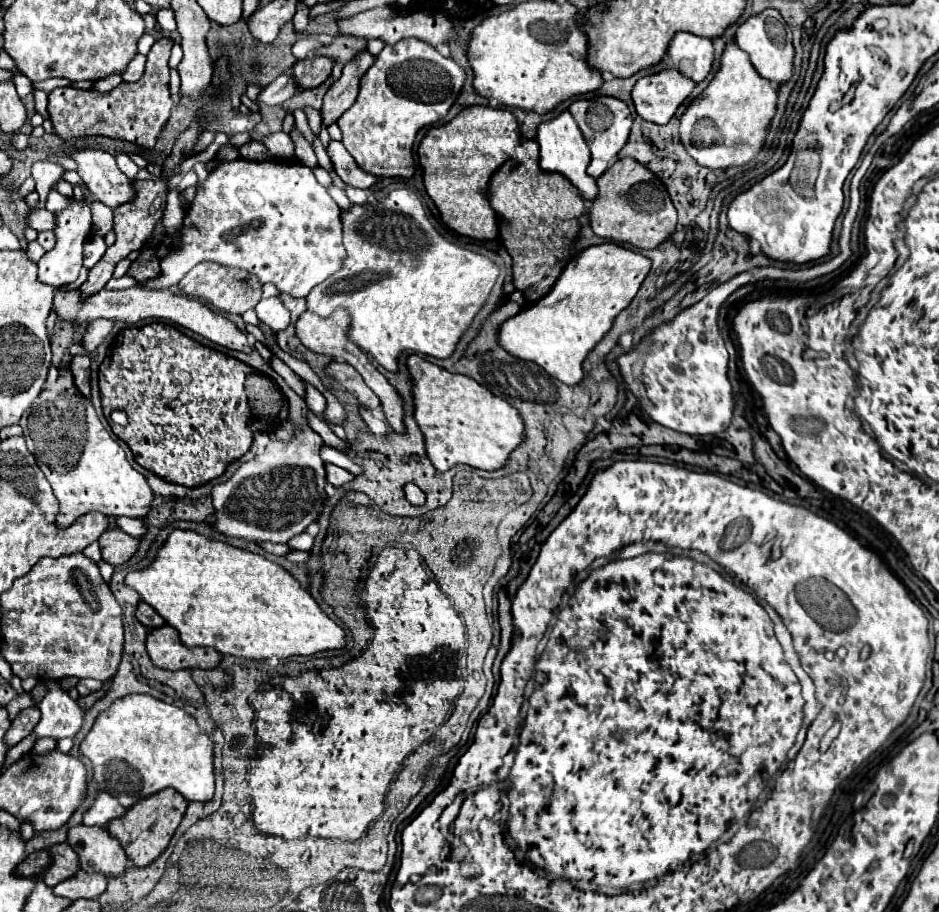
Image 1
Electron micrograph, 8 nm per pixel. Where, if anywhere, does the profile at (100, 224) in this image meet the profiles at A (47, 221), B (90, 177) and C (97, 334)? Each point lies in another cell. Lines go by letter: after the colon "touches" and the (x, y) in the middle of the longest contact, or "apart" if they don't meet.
A: apart
B: touches (98, 199)
C: apart

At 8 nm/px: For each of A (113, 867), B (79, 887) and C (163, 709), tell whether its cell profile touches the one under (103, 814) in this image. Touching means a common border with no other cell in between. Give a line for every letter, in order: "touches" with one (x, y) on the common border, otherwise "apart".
A: touches (93, 826)
B: apart
C: touches (114, 797)

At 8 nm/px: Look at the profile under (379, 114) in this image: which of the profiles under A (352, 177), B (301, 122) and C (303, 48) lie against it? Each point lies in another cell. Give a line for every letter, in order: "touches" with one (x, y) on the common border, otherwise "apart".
A: touches (355, 161)
B: apart
C: apart

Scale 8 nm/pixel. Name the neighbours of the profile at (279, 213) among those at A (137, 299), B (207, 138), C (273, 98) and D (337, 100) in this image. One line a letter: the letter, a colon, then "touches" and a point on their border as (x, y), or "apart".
A: touches (152, 288)
B: apart
C: apart
D: apart

